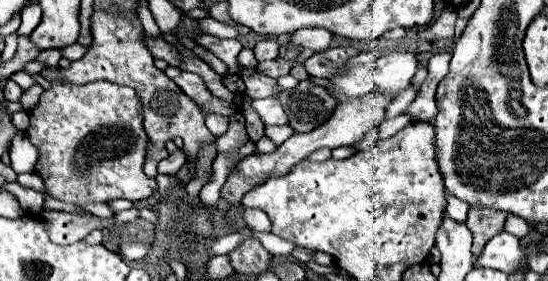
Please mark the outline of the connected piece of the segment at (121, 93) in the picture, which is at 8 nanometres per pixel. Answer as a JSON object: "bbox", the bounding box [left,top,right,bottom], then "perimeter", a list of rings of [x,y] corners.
{"bbox":[28,81,157,203],"perimeter":[[[52,81],[50,83],[50,89],[46,89],[42,95],[40,95],[40,101],[38,105],[30,111],[30,127],[28,127],[28,137],[30,141],[38,147],[40,151],[40,157],[38,157],[38,163],[34,167],[34,171],[44,179],[44,185],[46,185],[46,191],[60,199],[60,201],[66,201],[66,203],[88,203],[88,201],[102,201],[102,203],[108,203],[112,199],[130,199],[130,201],[142,201],[142,199],[148,199],[154,191],[157,191],[157,181],[152,179],[144,173],[144,155],[146,155],[146,145],[148,145],[148,135],[146,135],[146,129],[144,129],[144,123],[142,123],[142,103],[138,101],[138,95],[132,87],[118,87],[114,83],[104,83],[104,81],[94,81],[94,83],[88,83],[88,85],[72,85],[72,83],[58,83],[58,81]]]}

